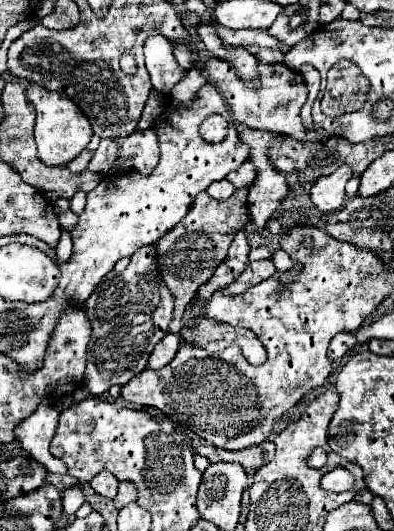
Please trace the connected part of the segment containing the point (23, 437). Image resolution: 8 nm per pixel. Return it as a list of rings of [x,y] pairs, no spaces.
[[[40,405],[28,419],[16,427],[16,437],[38,463],[42,463],[52,473],[66,473],[66,465],[50,455],[50,441],[58,427],[58,409],[50,405]]]

